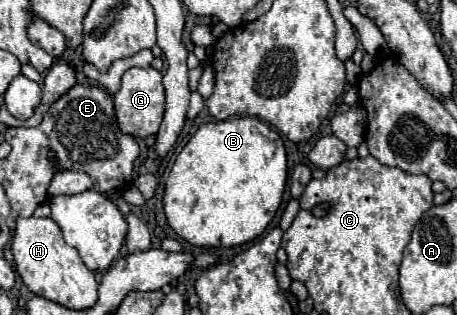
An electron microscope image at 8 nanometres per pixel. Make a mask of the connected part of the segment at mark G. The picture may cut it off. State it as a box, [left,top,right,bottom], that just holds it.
[113,67,165,139]

